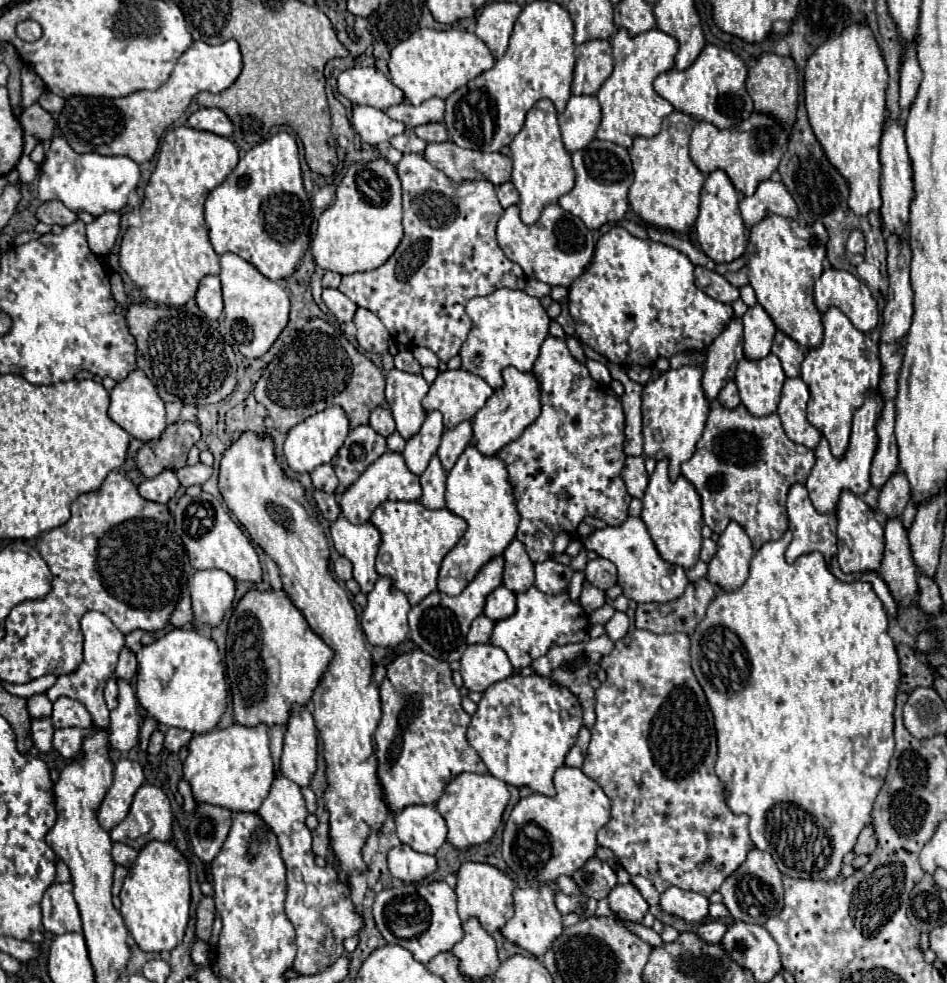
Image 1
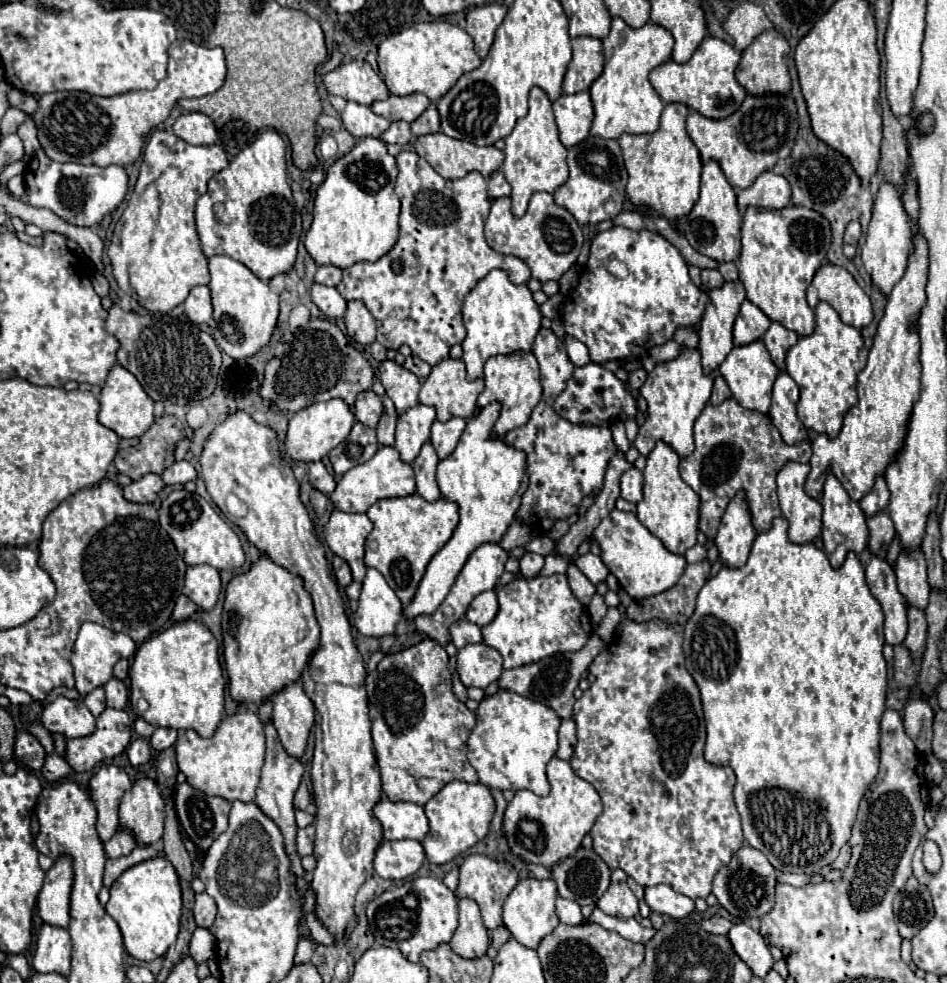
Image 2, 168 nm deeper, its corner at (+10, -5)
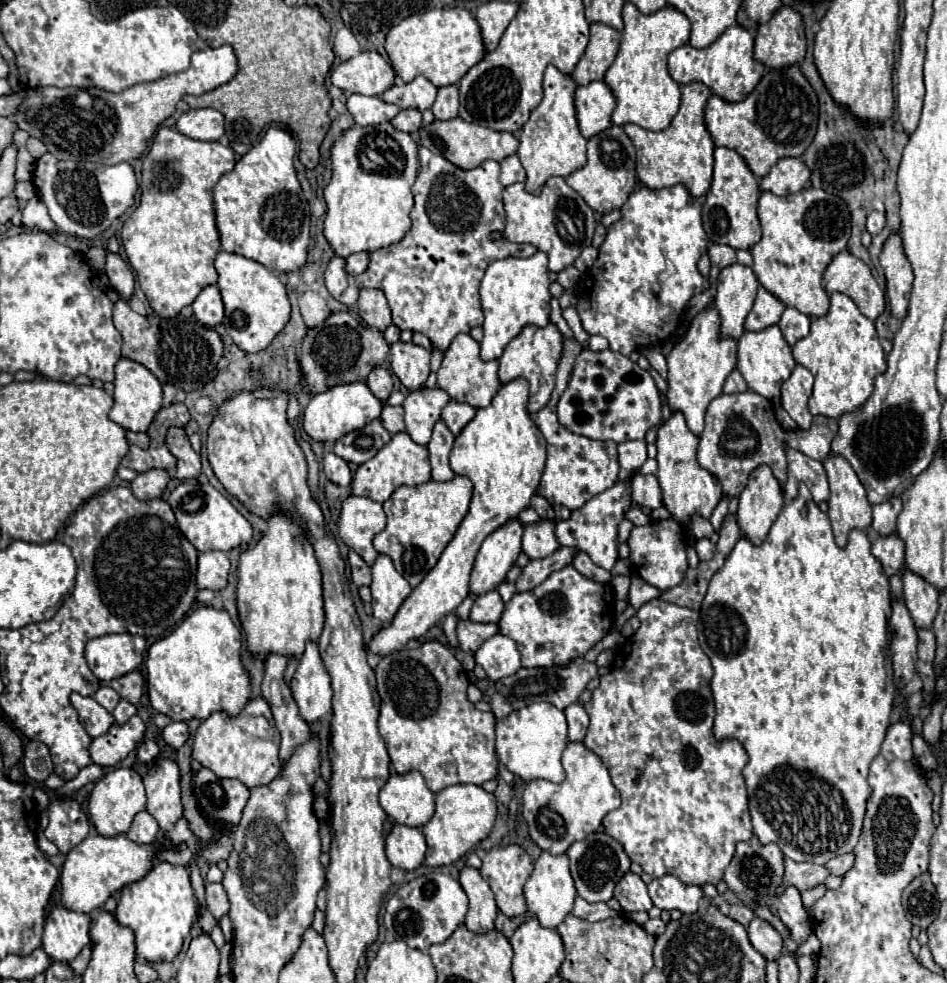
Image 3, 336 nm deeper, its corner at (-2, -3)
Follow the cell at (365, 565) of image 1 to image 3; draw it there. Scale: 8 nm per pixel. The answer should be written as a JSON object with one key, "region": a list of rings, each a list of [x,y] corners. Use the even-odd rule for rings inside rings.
{"region":[[[347,497],[343,501],[337,527],[343,543],[357,551],[367,565],[373,565],[379,555],[373,549],[373,537],[385,527],[385,513],[381,503],[375,503],[367,497]]]}

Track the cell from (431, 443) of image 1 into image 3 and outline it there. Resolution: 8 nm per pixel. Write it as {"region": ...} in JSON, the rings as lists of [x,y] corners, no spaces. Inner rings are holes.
{"region":[[[419,389],[409,393],[403,409],[405,409],[405,425],[409,437],[419,443],[427,445],[431,439],[431,431],[435,423],[441,419],[443,407],[449,403],[449,395],[443,389]]]}

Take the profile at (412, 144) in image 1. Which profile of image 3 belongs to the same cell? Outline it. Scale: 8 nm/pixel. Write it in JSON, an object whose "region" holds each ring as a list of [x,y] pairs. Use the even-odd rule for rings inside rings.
{"region":[[[405,109],[401,111],[393,121],[391,125],[397,129],[397,131],[407,131],[407,133],[415,133],[419,131],[421,127],[421,113],[417,109]]]}

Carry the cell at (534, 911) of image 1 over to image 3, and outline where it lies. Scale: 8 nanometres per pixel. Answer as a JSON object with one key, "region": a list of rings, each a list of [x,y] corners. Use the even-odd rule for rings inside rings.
{"region":[[[547,851],[541,853],[541,857],[535,861],[535,869],[529,877],[529,881],[523,887],[523,895],[527,901],[527,913],[539,921],[541,927],[555,929],[573,909],[573,901],[577,897],[575,885],[569,873],[569,859],[567,855],[549,855]]]}

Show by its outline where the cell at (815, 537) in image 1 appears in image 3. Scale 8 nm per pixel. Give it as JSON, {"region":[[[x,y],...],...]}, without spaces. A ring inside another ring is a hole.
{"region":[[[787,449],[787,483],[785,483],[785,497],[795,499],[799,493],[799,483],[807,483],[811,491],[811,501],[821,503],[829,499],[829,483],[827,473],[821,461],[815,461],[801,451]]]}

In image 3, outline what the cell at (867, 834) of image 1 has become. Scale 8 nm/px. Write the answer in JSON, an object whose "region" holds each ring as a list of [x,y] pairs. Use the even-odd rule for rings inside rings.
{"region":[[[845,853],[845,855],[833,857],[825,867],[827,867],[833,875],[845,875],[853,865],[855,865],[855,855],[853,855],[853,853]]]}

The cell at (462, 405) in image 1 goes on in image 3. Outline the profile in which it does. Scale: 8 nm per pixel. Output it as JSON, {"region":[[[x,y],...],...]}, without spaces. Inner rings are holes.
{"region":[[[461,333],[453,339],[453,343],[449,345],[449,349],[443,357],[441,369],[437,371],[437,387],[447,391],[449,397],[459,403],[471,403],[471,407],[475,407],[475,409],[487,407],[501,387],[499,377],[497,377],[497,367],[499,367],[497,361],[489,361],[489,363],[481,361],[479,343],[475,339],[471,339],[471,335]]]}

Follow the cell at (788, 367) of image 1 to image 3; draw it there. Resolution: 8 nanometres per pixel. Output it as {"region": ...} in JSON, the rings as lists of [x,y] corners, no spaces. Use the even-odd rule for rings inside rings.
{"region":[[[787,307],[785,313],[781,315],[781,321],[777,323],[785,341],[789,343],[789,347],[793,347],[799,339],[807,337],[809,335],[809,325],[811,325],[811,319],[803,313],[799,313],[797,309],[791,309]]]}

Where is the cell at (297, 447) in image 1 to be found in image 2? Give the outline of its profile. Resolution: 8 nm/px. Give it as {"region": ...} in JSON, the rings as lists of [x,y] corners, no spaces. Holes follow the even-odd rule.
{"region":[[[343,399],[311,403],[305,409],[297,411],[289,421],[289,431],[285,439],[287,453],[291,455],[293,461],[319,461],[351,433],[351,427],[355,423],[357,423],[357,417]]]}

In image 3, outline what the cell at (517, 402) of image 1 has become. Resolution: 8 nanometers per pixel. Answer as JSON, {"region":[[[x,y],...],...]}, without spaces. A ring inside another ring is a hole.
{"region":[[[549,323],[545,329],[527,325],[503,351],[503,355],[499,357],[499,381],[501,383],[509,383],[517,377],[527,379],[529,383],[529,413],[537,413],[539,409],[543,409],[551,397],[551,391],[555,387],[555,373],[557,373],[557,361],[561,357],[561,349],[563,349],[563,335],[559,333],[559,329]]]}

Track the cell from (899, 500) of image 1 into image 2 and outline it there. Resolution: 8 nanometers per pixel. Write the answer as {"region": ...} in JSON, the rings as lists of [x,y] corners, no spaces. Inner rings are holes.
{"region":[[[877,513],[875,517],[867,519],[867,529],[869,529],[869,543],[867,543],[867,551],[875,557],[885,557],[885,551],[889,549],[891,539],[895,537],[895,529],[891,525],[889,515]]]}

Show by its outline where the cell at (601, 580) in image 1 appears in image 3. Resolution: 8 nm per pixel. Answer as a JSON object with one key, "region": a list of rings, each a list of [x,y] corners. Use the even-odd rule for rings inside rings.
{"region":[[[623,481],[615,483],[611,489],[591,497],[581,509],[573,511],[567,521],[559,521],[555,527],[555,535],[561,546],[577,547],[587,553],[591,561],[607,571],[613,569],[617,561],[617,525],[623,519],[623,513],[631,505],[631,487]]]}

